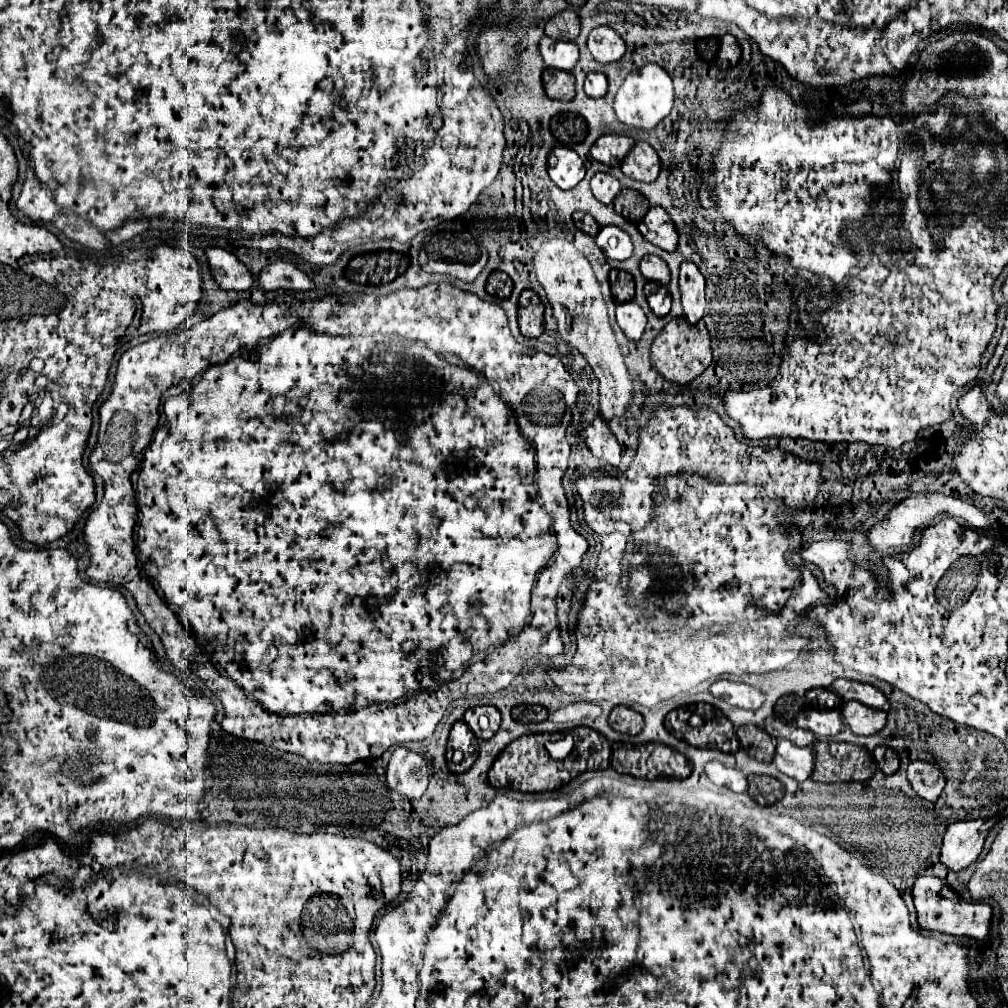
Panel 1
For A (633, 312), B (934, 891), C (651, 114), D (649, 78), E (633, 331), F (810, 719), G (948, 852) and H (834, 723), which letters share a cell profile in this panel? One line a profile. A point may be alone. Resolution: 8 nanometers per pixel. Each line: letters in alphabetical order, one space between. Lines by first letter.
A E
B
C D
F H
G

